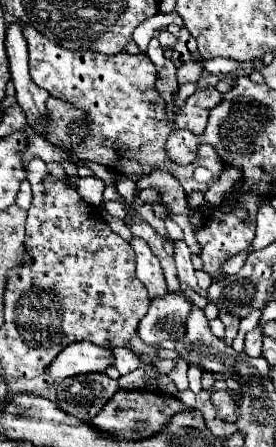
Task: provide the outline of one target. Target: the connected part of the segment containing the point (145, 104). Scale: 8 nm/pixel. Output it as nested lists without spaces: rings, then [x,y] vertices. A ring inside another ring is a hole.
[[[25,25],[23,35],[29,45],[29,71],[35,85],[45,87],[51,93],[51,97],[59,97],[63,101],[71,101],[79,105],[81,109],[87,109],[91,119],[91,131],[99,133],[99,135],[87,135],[81,145],[69,151],[61,149],[61,159],[71,157],[73,161],[77,159],[95,161],[123,175],[139,175],[139,177],[147,175],[155,165],[159,165],[163,169],[169,169],[181,181],[185,193],[207,191],[211,183],[219,179],[223,165],[219,165],[219,157],[215,157],[215,151],[207,144],[199,145],[197,157],[189,165],[179,165],[171,161],[165,153],[167,137],[173,131],[187,129],[191,133],[203,134],[209,111],[221,101],[221,93],[217,93],[215,87],[195,91],[191,99],[187,99],[183,109],[175,109],[175,123],[167,125],[165,101],[159,97],[155,89],[157,71],[145,53],[139,53],[139,55],[119,53],[113,57],[107,57],[101,53],[71,53],[67,49],[61,49],[47,37],[43,37],[31,25]],[[197,167],[207,167],[213,173],[209,183],[195,181],[193,171]]]

